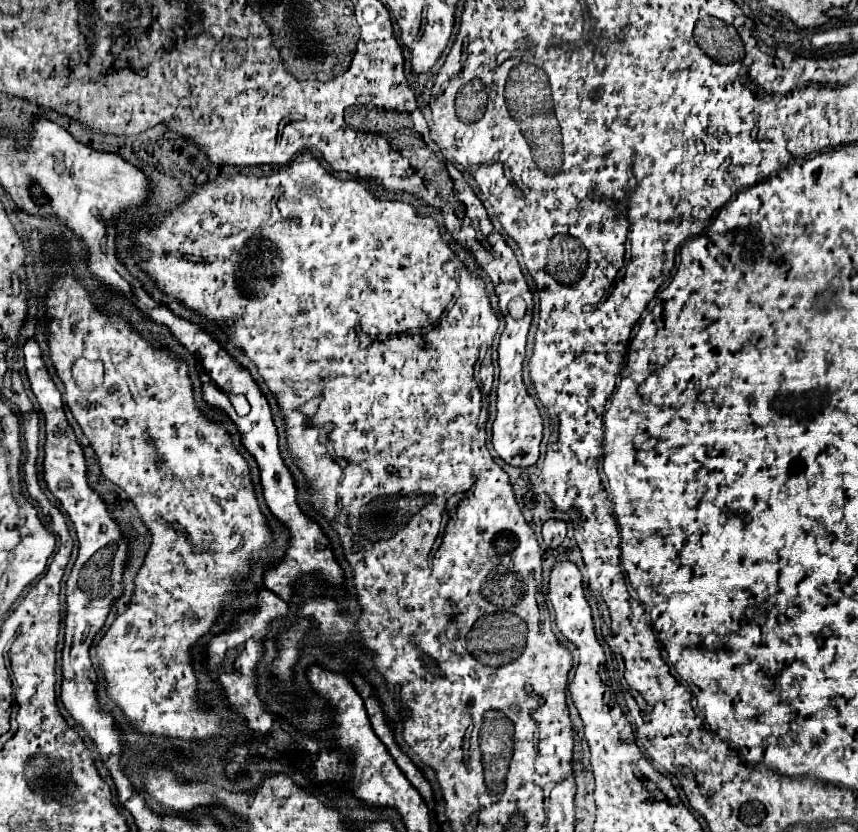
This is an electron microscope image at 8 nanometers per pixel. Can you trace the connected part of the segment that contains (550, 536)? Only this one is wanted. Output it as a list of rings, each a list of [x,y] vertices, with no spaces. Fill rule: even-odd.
[[[546,520],[542,526],[542,536],[548,548],[558,548],[566,538],[566,524],[562,520]]]

